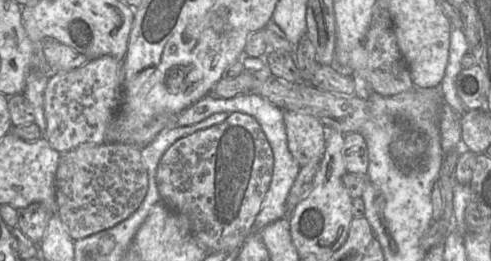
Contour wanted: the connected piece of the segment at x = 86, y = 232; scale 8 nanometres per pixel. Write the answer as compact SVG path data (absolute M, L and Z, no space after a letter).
M85 143L61 153L55 176L57 212L75 241L111 228L134 213L148 190L141 148L124 143Z

